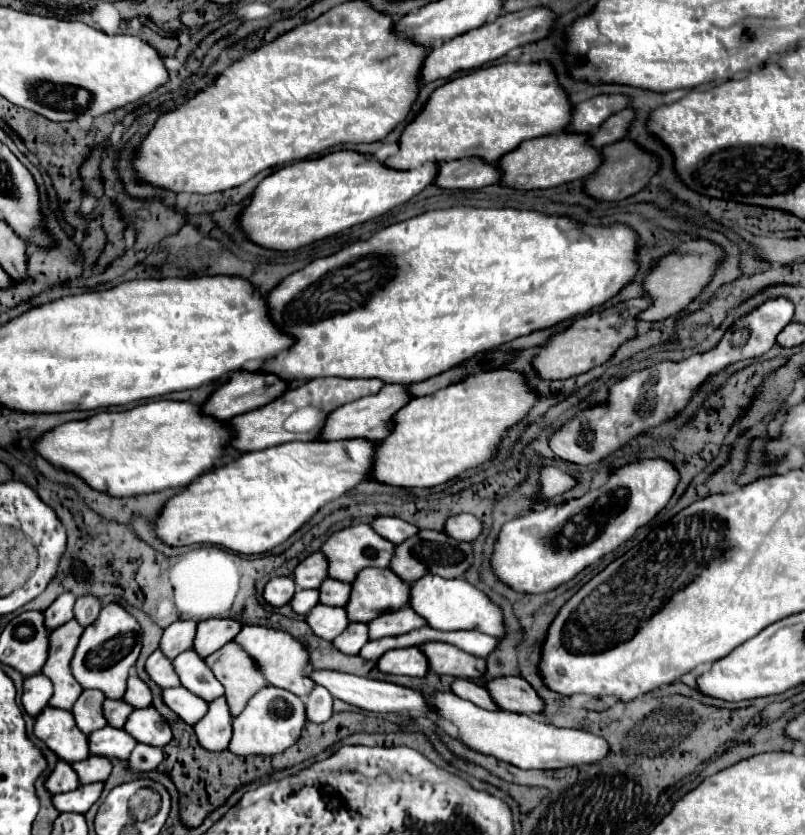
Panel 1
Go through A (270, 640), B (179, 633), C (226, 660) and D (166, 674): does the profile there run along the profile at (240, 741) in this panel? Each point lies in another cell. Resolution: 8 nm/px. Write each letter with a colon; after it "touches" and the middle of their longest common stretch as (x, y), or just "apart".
A: touches (285, 690)
B: apart
C: touches (248, 701)
D: apart

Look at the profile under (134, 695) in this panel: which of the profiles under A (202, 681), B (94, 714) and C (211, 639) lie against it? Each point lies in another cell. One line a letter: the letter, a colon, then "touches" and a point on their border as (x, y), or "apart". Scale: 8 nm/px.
A: apart
B: apart
C: apart

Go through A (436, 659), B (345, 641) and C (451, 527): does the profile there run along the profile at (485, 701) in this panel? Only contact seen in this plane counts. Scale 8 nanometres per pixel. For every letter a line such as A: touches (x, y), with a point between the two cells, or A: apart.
A: touches (464, 678)
B: apart
C: apart

